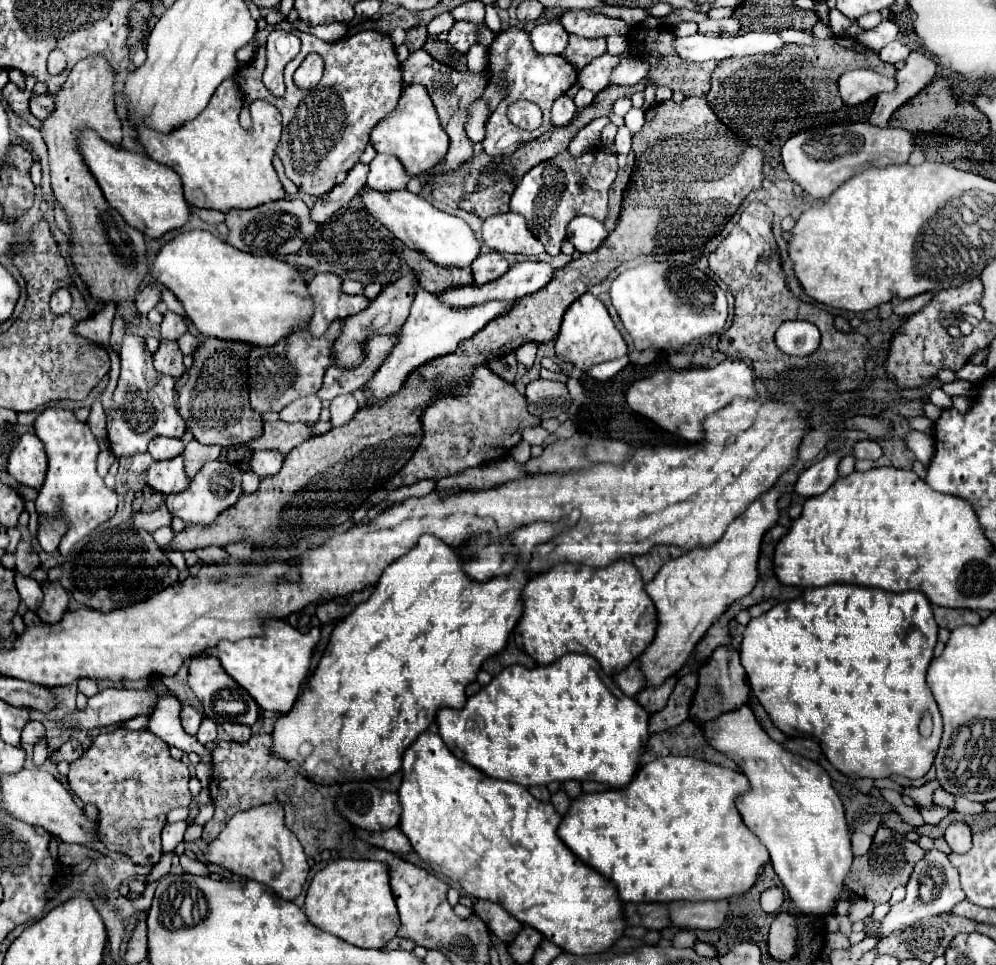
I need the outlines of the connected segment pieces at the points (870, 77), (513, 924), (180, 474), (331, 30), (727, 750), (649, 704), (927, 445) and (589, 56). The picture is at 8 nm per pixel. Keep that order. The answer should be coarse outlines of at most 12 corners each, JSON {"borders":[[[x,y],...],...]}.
{"borders":[[[850,70],[838,78],[842,100],[856,106],[896,80],[874,70]],[[478,900],[474,912],[502,942],[510,944],[520,924],[496,902]],[[182,456],[152,462],[146,482],[160,494],[188,488]],[[346,22],[310,26],[314,36],[336,42],[346,34]],[[748,704],[706,722],[744,824],[800,912],[828,920],[852,860],[828,772]],[[676,676],[660,688],[644,688],[636,696],[648,714],[662,710],[668,702]],[[910,432],[908,448],[928,466],[934,454],[934,438]],[[570,36],[562,54],[576,70],[606,52],[606,38]]]}

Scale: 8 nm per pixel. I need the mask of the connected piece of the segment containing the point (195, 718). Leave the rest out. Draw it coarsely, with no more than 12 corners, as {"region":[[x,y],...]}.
{"region":[[184,702],[180,710],[182,726],[188,734],[196,734],[202,714]]}

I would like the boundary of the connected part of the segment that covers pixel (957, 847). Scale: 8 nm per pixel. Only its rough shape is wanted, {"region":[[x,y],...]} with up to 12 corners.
{"region":[[952,822],[944,838],[956,854],[972,846],[970,826]]}

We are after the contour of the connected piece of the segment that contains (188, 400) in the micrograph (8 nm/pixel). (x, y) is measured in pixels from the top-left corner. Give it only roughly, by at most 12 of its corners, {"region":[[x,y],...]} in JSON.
{"region":[[206,338],[176,380],[200,444],[262,436],[248,402],[250,344]]}

